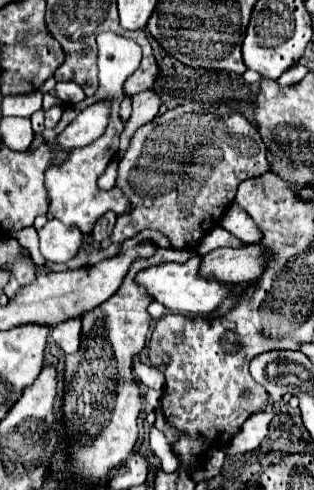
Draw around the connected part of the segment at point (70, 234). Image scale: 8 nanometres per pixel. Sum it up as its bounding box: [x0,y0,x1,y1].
[38,220,82,262]

